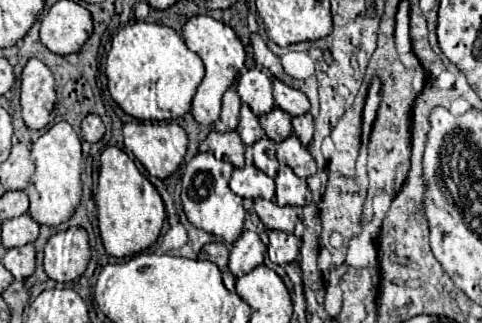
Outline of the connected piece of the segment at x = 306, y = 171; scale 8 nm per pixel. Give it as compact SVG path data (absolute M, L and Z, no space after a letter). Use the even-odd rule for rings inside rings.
M290 135L286 141L280 143L280 149L286 155L286 165L298 175L298 177L310 177L316 173L316 161L308 153L308 149L296 139L296 135Z

